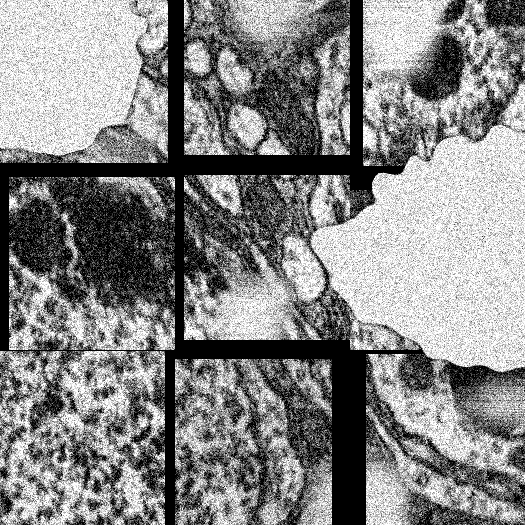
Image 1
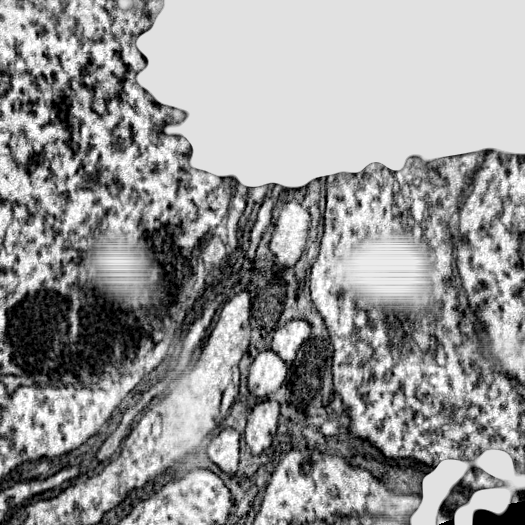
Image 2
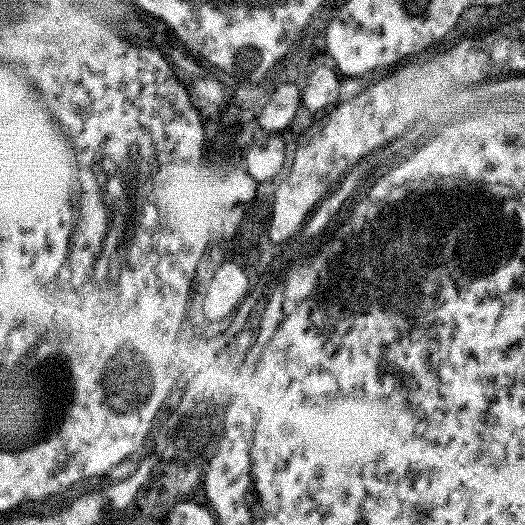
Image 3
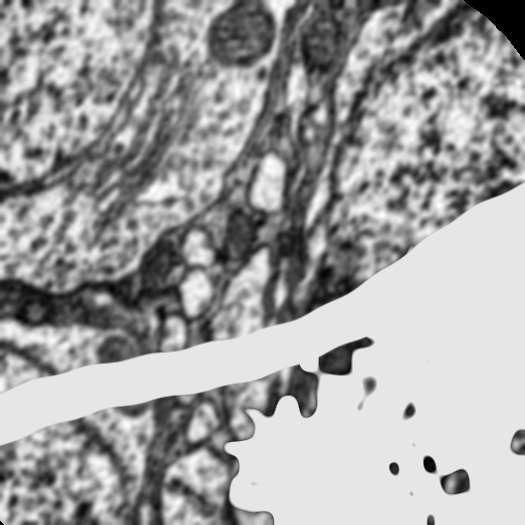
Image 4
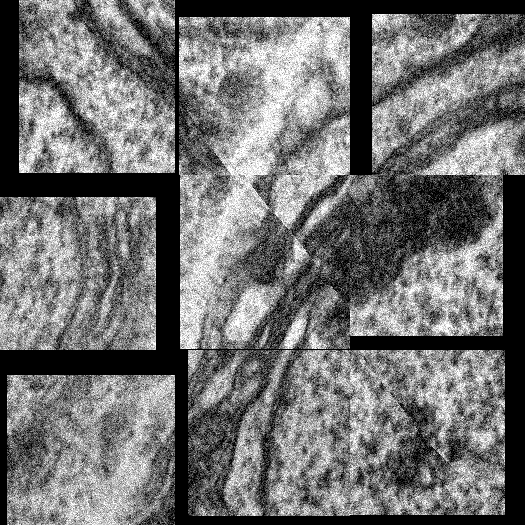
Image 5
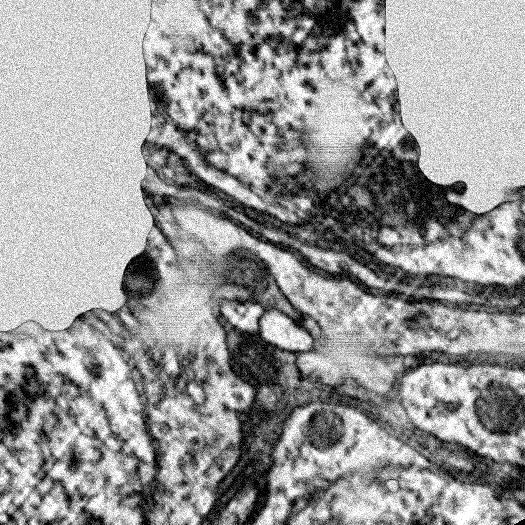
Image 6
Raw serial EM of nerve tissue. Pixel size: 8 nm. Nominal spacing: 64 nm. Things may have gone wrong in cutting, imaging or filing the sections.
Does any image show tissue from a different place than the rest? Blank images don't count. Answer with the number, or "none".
none

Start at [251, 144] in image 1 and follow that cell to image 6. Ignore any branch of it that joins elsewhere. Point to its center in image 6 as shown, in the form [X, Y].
[273, 326]

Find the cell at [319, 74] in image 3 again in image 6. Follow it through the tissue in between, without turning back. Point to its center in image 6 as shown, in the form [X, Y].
[374, 374]

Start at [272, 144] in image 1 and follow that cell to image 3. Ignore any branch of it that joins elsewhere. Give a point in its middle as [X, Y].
[237, 188]

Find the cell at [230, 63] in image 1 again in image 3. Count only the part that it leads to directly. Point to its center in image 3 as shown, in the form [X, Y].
[279, 111]

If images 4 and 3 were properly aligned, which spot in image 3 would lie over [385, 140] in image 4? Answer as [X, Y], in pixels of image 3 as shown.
[287, 443]

